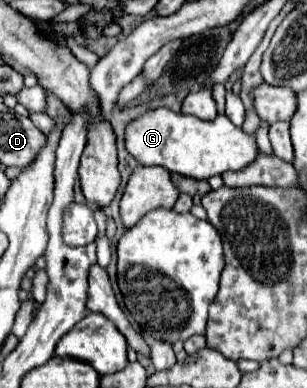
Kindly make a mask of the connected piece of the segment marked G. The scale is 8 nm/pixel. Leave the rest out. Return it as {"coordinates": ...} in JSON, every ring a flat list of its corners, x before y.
{"coordinates":[[155,109,129,123,125,129,125,147,141,165,159,165,191,179,209,179,227,171,239,171,259,155,255,135,235,127,227,116,217,115,213,121,201,121,171,109]]}

